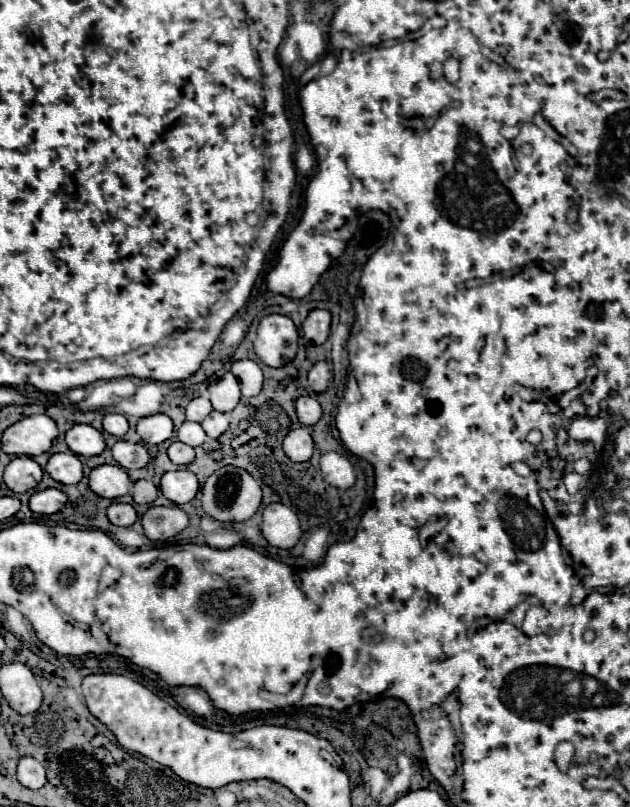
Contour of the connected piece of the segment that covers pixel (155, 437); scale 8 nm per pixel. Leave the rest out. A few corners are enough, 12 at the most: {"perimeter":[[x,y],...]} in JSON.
{"perimeter":[[153,414],[137,422],[145,444],[161,444],[173,434],[167,414]]}

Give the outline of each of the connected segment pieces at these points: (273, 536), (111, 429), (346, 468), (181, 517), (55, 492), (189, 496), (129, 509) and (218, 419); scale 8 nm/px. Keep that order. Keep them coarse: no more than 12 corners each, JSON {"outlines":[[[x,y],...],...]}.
{"outlines":[[[281,502],[263,510],[263,538],[289,550],[301,538],[297,514]],[[105,414],[103,430],[121,438],[129,422],[123,414]],[[337,452],[321,456],[325,482],[347,490],[355,484],[353,464]],[[151,506],[147,538],[169,540],[189,526],[179,506]],[[45,488],[31,496],[37,514],[63,510],[67,496],[59,488]],[[189,470],[165,472],[161,492],[175,504],[195,498],[199,482]],[[111,504],[107,518],[115,526],[131,526],[137,512],[131,504]],[[213,410],[201,422],[209,438],[229,428],[227,414]]]}

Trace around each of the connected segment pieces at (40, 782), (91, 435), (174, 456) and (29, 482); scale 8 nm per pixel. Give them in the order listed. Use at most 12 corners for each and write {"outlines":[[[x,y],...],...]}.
{"outlines":[[[29,756],[17,766],[17,780],[31,790],[47,782],[45,766]],[[89,424],[65,434],[71,452],[97,456],[105,450],[103,434]],[[173,442],[169,454],[173,464],[187,466],[195,460],[193,448]],[[19,456],[5,468],[5,484],[27,492],[41,482],[41,466]]]}

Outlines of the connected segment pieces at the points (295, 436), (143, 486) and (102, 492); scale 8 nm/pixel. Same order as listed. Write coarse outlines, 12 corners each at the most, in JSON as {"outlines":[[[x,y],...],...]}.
{"outlines":[[[309,428],[291,430],[283,450],[293,462],[313,456]],[[137,480],[131,496],[137,504],[153,504],[159,490],[149,480]],[[97,466],[89,486],[97,496],[129,494],[131,480],[121,466]]]}

